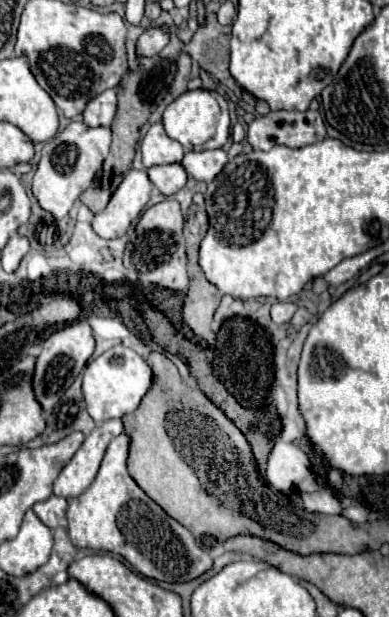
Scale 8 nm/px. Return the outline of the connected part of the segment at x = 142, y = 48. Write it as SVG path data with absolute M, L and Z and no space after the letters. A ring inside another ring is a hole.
M152 27L148 31L144 31L140 37L138 37L138 43L136 43L136 53L140 57L154 57L158 55L168 43L168 31L166 27Z

